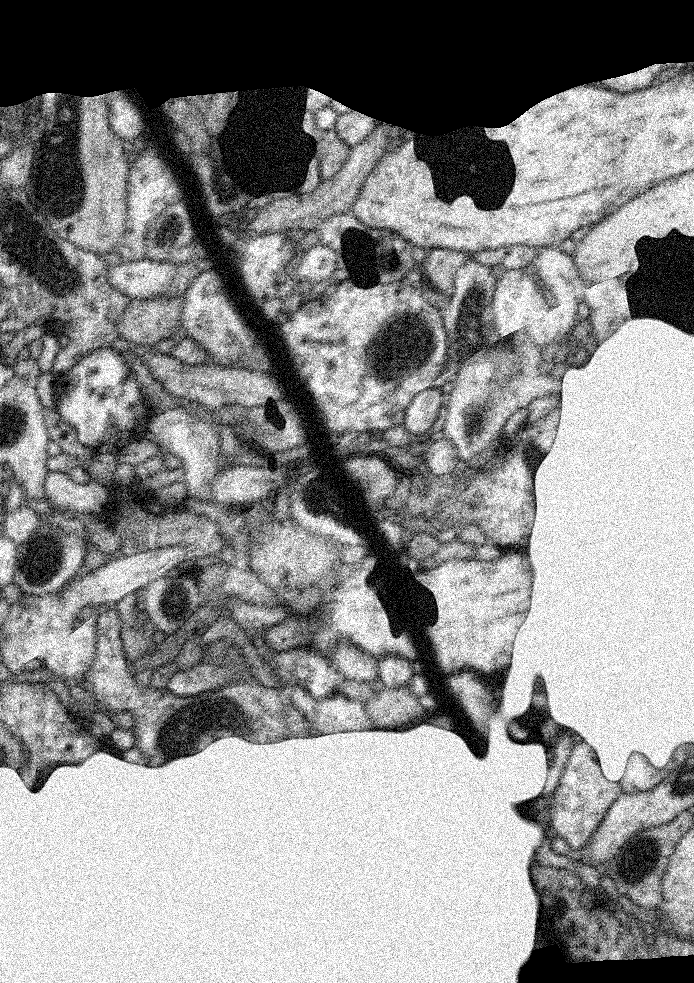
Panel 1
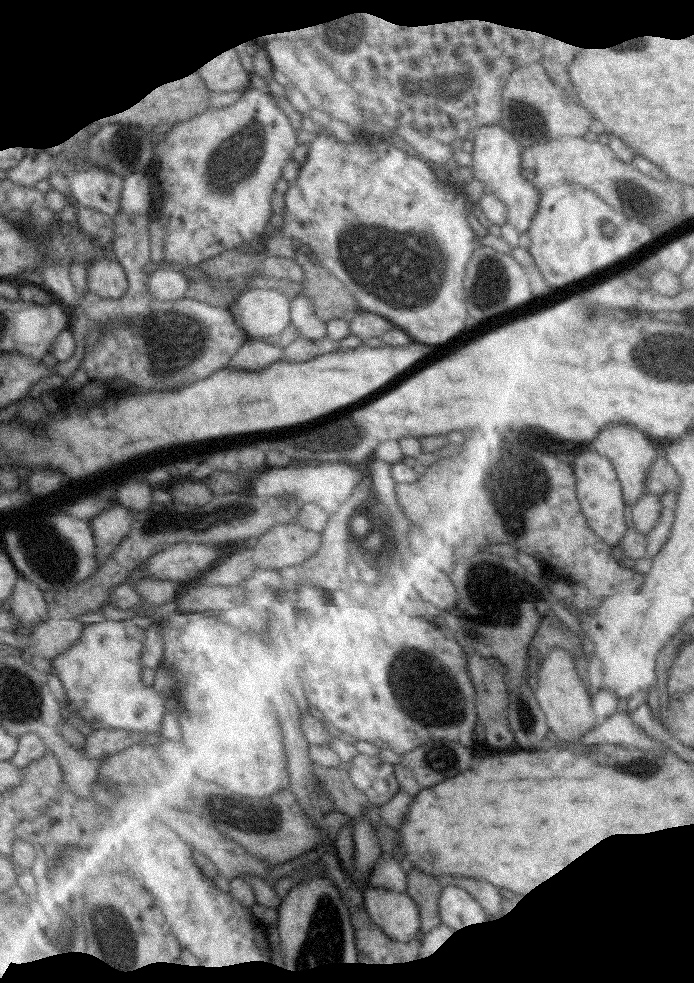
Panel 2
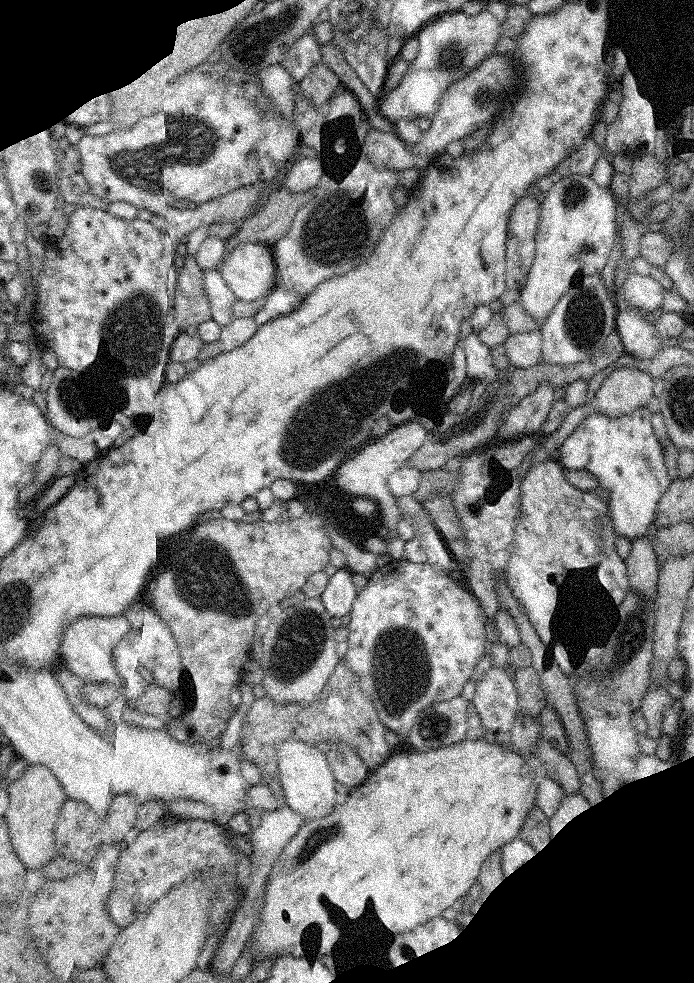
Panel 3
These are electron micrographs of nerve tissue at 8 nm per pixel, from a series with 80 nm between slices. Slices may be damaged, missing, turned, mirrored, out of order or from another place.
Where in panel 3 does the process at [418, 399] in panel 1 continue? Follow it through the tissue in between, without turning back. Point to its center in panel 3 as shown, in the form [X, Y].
[338, 597]

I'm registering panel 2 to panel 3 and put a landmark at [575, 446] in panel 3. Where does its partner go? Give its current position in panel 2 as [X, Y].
[125, 630]

